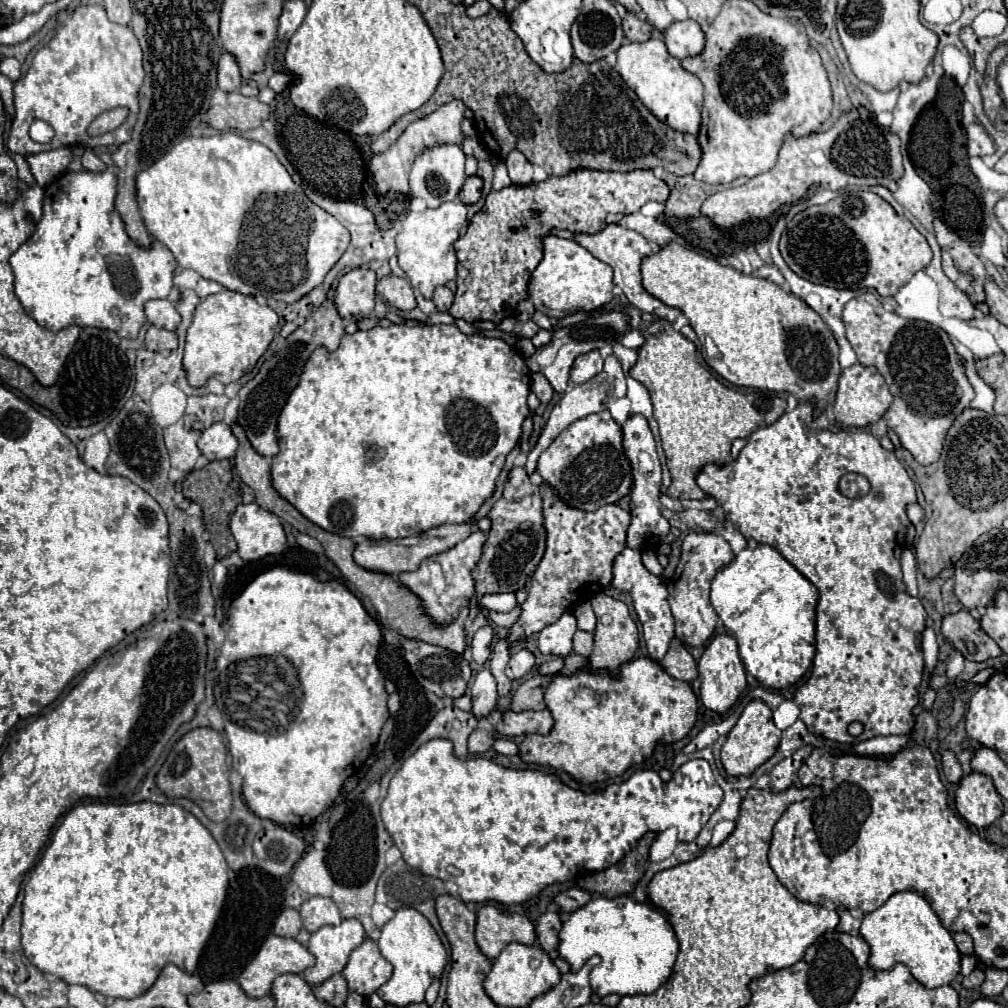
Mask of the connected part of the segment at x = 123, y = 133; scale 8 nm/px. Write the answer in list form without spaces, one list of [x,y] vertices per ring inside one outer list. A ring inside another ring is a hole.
[[[96,4],[80,6],[74,12],[64,10],[58,14],[58,22],[60,22],[60,26],[56,30],[56,36],[42,50],[38,50],[26,76],[16,80],[16,84],[14,84],[16,112],[14,112],[12,128],[8,134],[8,150],[26,156],[26,154],[54,150],[54,148],[68,146],[68,144],[80,144],[84,148],[94,148],[94,146],[120,146],[120,144],[128,142],[132,126],[138,118],[138,90],[144,82],[142,50],[140,50],[140,44],[136,42],[136,36],[132,34],[132,30],[128,26],[120,26],[120,24],[110,22],[106,18],[104,8],[96,6]],[[118,106],[126,106],[130,110],[130,116],[126,118],[126,122],[108,134],[90,136],[88,134],[90,122],[96,116],[100,116],[102,112],[106,112],[110,108],[118,108]],[[34,120],[44,120],[54,128],[54,138],[48,144],[36,144],[28,138],[28,128]]]

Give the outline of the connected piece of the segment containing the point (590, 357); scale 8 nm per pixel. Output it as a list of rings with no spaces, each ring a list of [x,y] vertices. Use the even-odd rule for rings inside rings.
[[[590,350],[588,354],[580,354],[570,370],[570,380],[576,384],[588,382],[590,378],[594,378],[604,366],[604,360],[600,356],[598,350]]]

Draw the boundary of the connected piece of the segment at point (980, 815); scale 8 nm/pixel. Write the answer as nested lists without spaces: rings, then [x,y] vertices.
[[[970,772],[958,784],[956,810],[968,824],[986,828],[1002,816],[1004,804],[992,784],[992,778],[980,772]]]

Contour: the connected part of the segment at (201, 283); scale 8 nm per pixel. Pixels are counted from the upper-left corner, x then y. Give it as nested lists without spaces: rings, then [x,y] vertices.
[[[200,278],[200,280],[198,280],[198,286],[196,286],[196,294],[198,294],[200,298],[206,298],[206,296],[216,294],[216,292],[220,292],[220,290],[222,290],[222,286],[220,286],[218,282],[206,280],[206,278]]]

